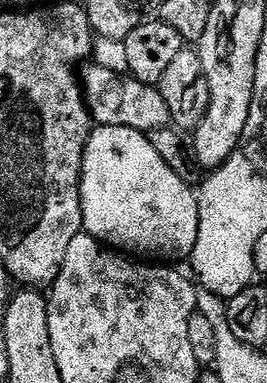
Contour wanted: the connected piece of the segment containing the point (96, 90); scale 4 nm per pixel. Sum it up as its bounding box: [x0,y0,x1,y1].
[82,61,172,133]

